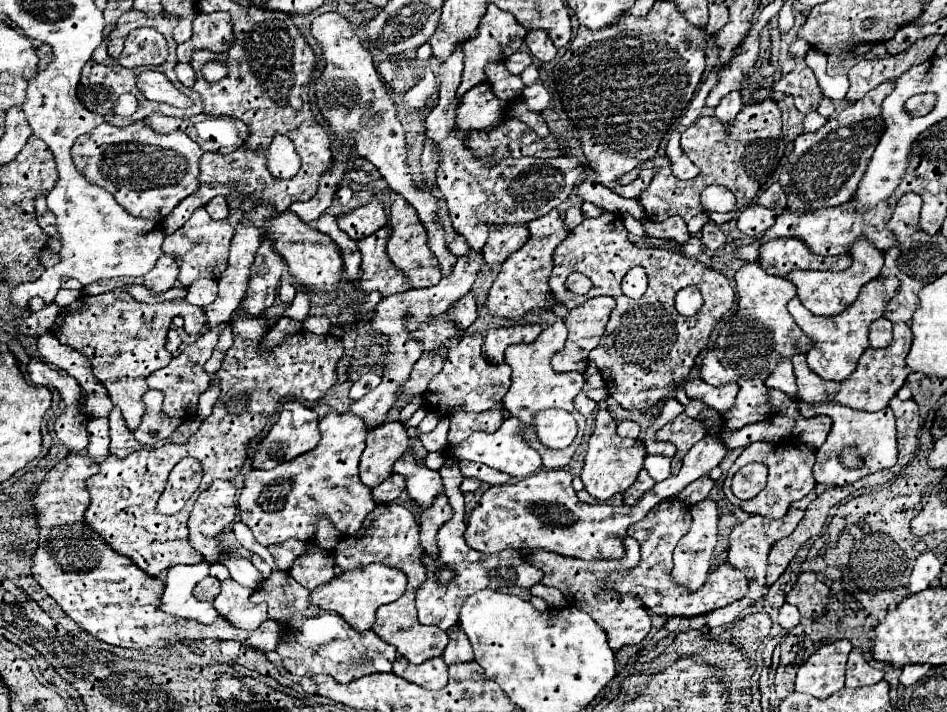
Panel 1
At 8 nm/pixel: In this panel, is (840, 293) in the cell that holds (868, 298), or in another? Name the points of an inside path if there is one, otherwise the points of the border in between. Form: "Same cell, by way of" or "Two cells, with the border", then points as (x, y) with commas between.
Two cells, with the border (802, 301), (802, 304), (816, 316), (837, 316), (842, 314), (844, 310), (847, 310), (856, 301), (860, 290), (870, 280), (875, 280), (879, 277)

